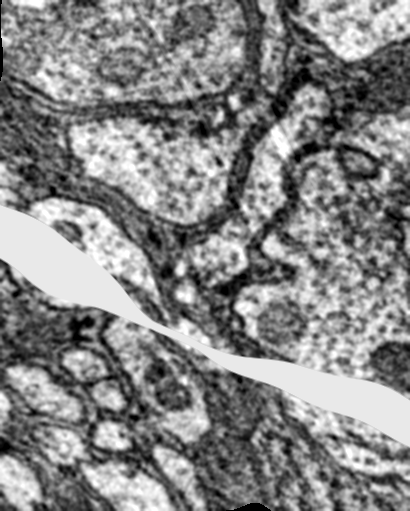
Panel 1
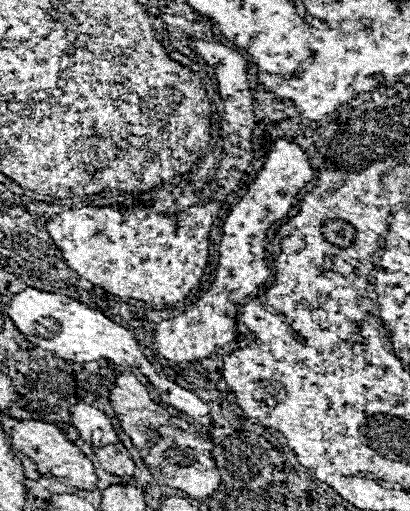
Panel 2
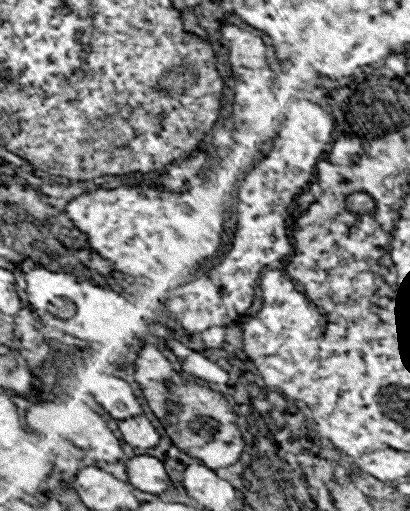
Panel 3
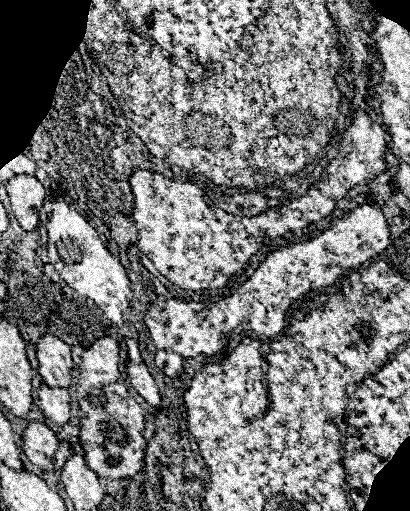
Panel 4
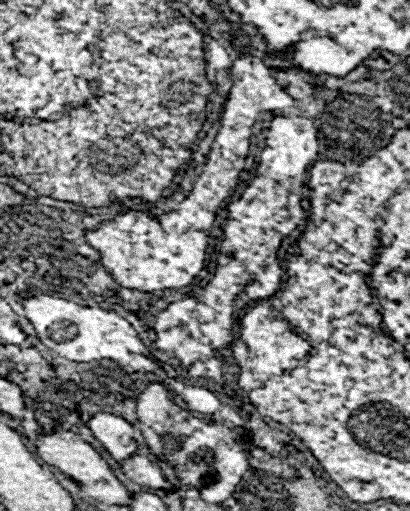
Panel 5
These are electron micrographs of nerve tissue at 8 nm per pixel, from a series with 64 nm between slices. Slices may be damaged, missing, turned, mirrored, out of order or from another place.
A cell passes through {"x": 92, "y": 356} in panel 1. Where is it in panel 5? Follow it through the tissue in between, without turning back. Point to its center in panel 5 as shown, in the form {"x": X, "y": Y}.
{"x": 118, "y": 436}

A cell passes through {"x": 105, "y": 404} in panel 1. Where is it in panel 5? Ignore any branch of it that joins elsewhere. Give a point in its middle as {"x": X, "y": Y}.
{"x": 138, "y": 470}

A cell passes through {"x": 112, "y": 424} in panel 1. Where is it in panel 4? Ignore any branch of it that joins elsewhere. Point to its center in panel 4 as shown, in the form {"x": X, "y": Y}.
{"x": 40, "y": 445}

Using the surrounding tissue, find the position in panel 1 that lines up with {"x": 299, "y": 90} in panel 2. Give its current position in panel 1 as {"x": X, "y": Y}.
{"x": 334, "y": 26}

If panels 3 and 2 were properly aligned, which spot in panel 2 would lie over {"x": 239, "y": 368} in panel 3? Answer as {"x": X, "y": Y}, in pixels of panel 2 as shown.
{"x": 222, "y": 399}

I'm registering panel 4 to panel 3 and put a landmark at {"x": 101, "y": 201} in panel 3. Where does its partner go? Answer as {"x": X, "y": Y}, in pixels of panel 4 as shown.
{"x": 158, "y": 179}

